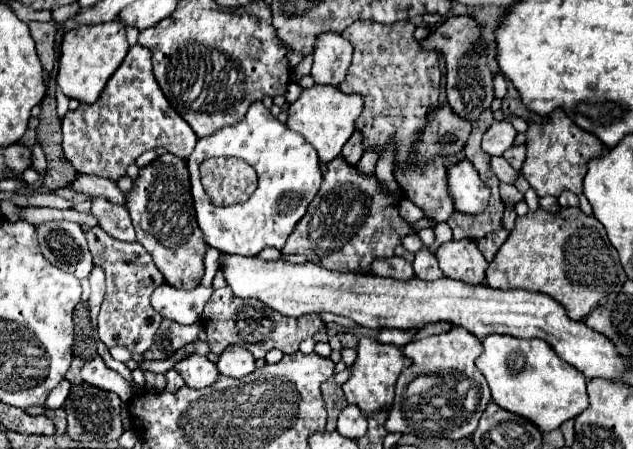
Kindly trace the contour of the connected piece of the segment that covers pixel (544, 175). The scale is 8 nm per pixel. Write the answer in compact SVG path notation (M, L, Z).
M553 111L553 115L543 125L529 125L525 145L527 145L527 159L523 163L521 173L529 181L529 185L537 191L539 197L545 195L559 197L563 191L581 195L587 163L603 155L603 143L595 135L571 123L571 119L567 119L563 111Z

